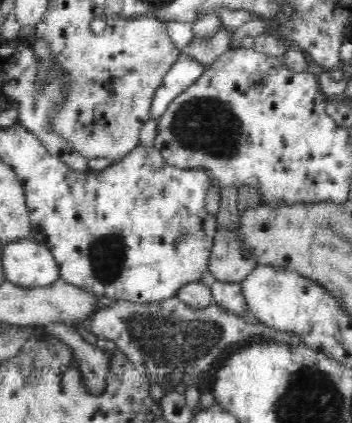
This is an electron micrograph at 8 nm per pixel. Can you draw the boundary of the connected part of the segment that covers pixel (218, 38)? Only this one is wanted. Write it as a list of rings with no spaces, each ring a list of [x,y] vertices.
[[[219,28],[211,37],[193,38],[189,44],[180,49],[183,57],[195,57],[210,66],[220,55],[230,48],[234,30]]]

